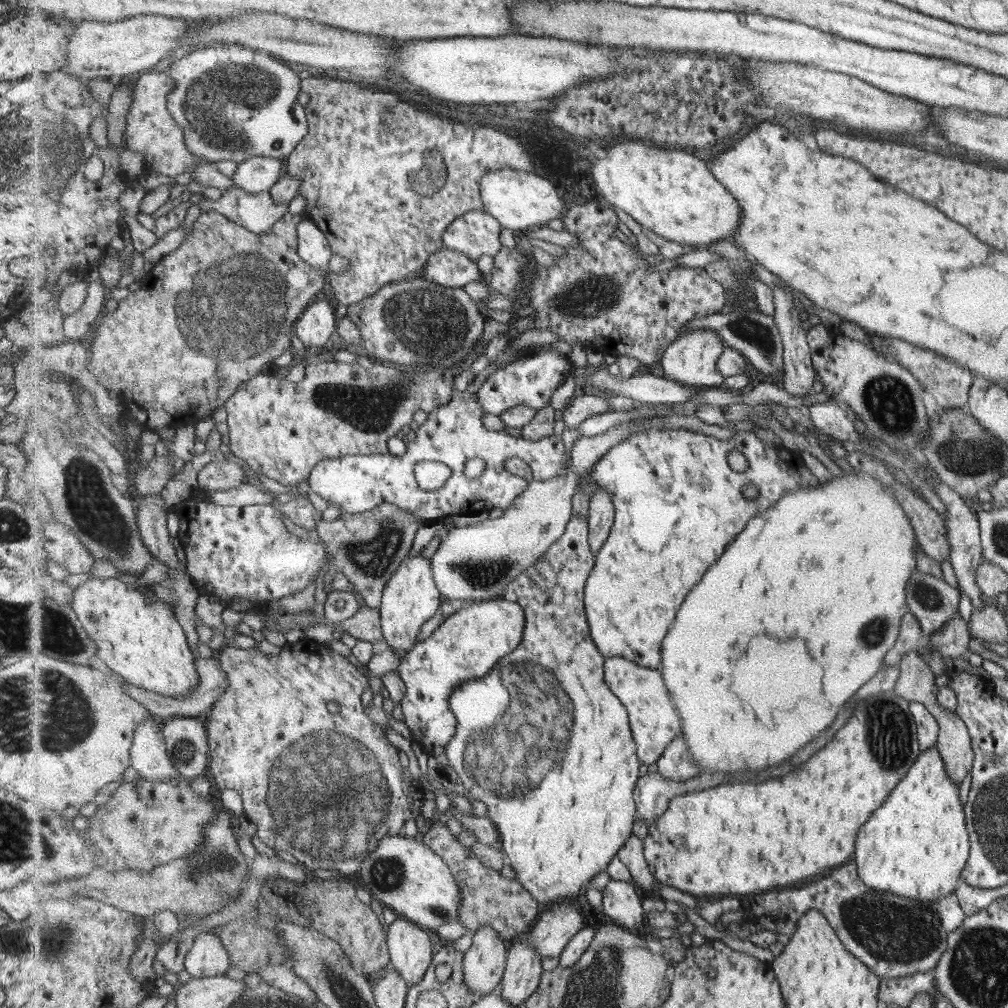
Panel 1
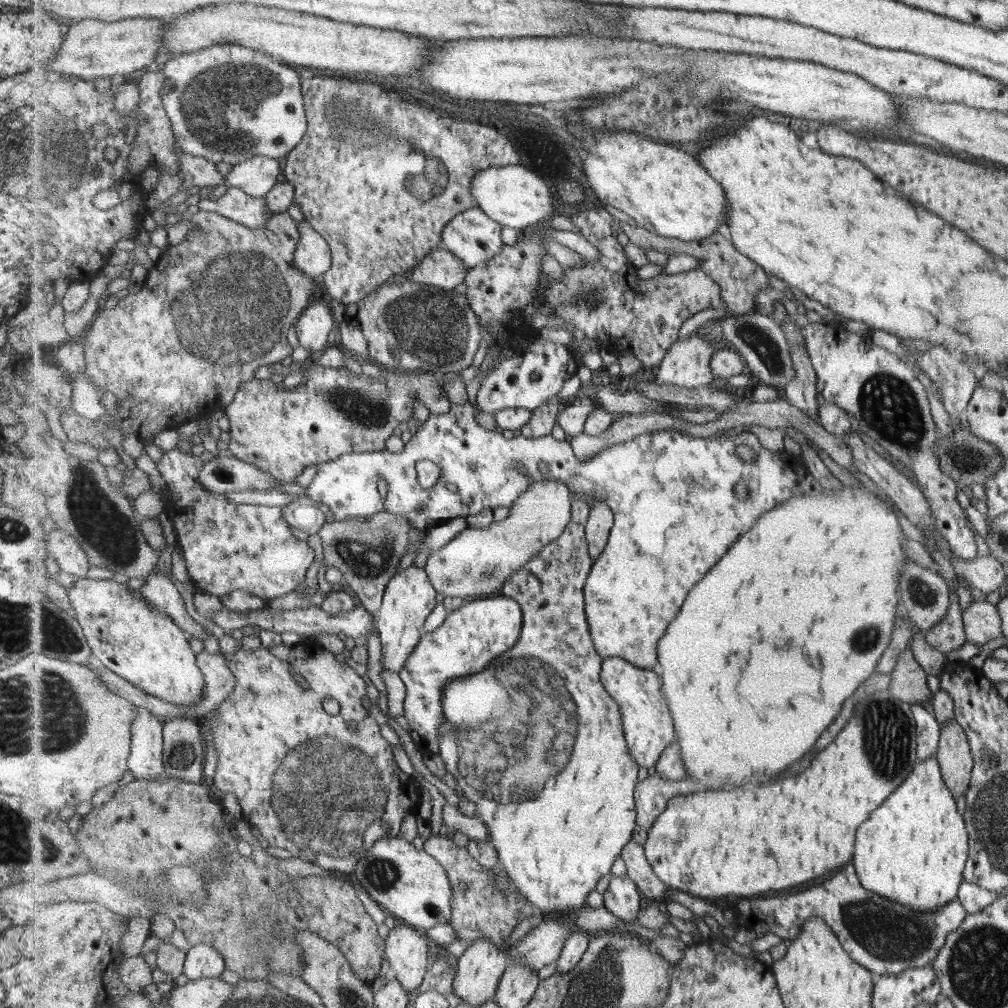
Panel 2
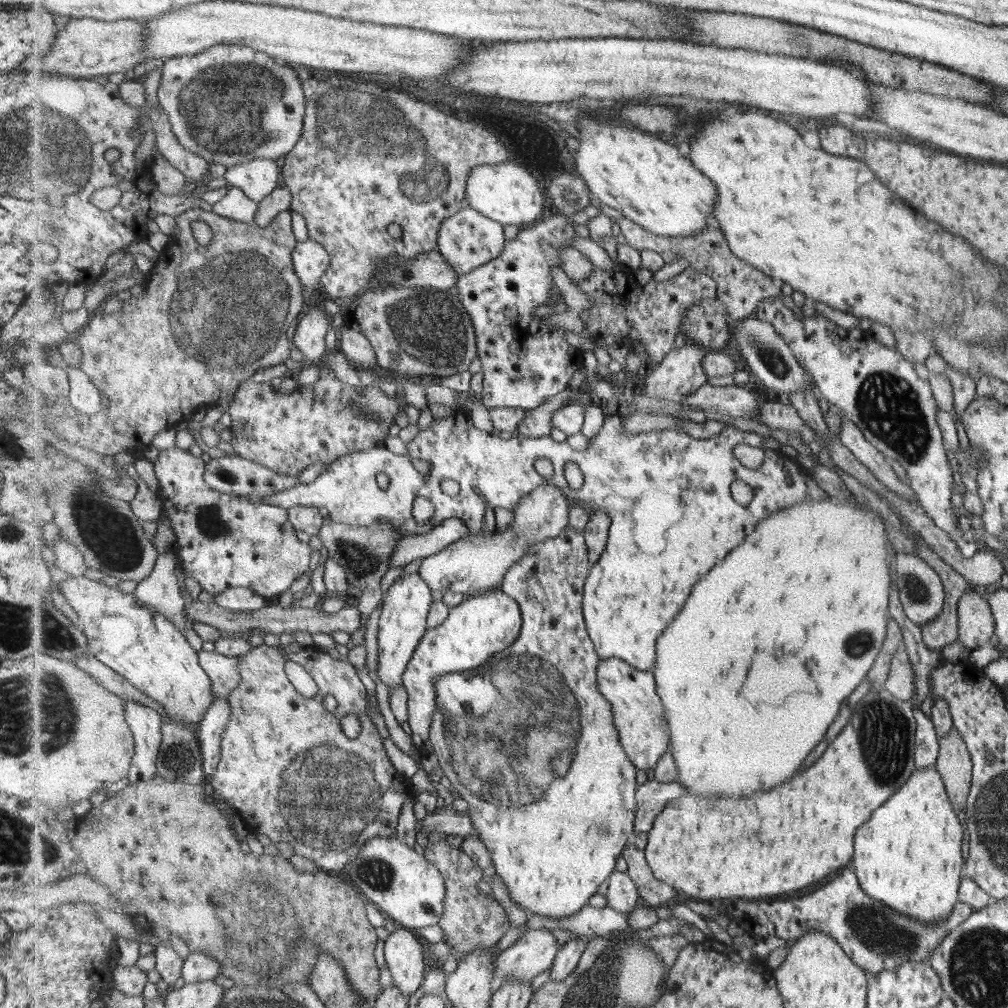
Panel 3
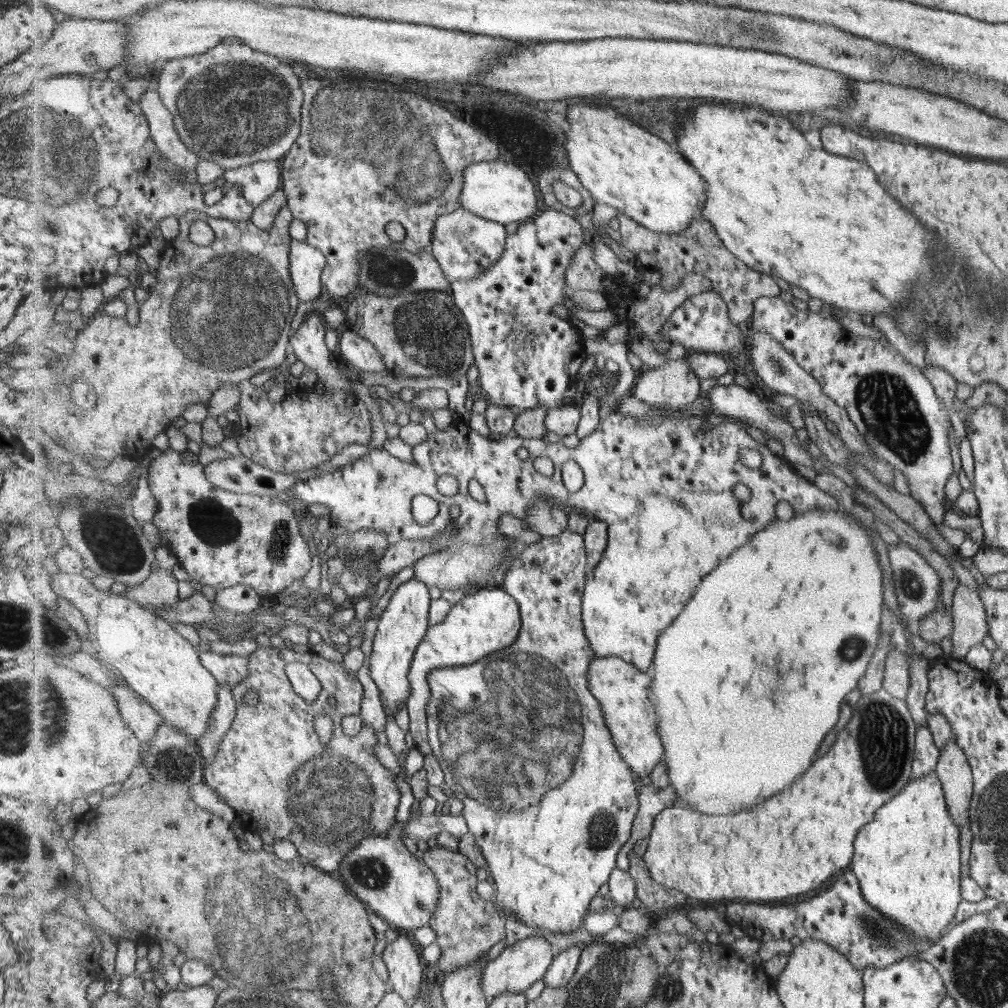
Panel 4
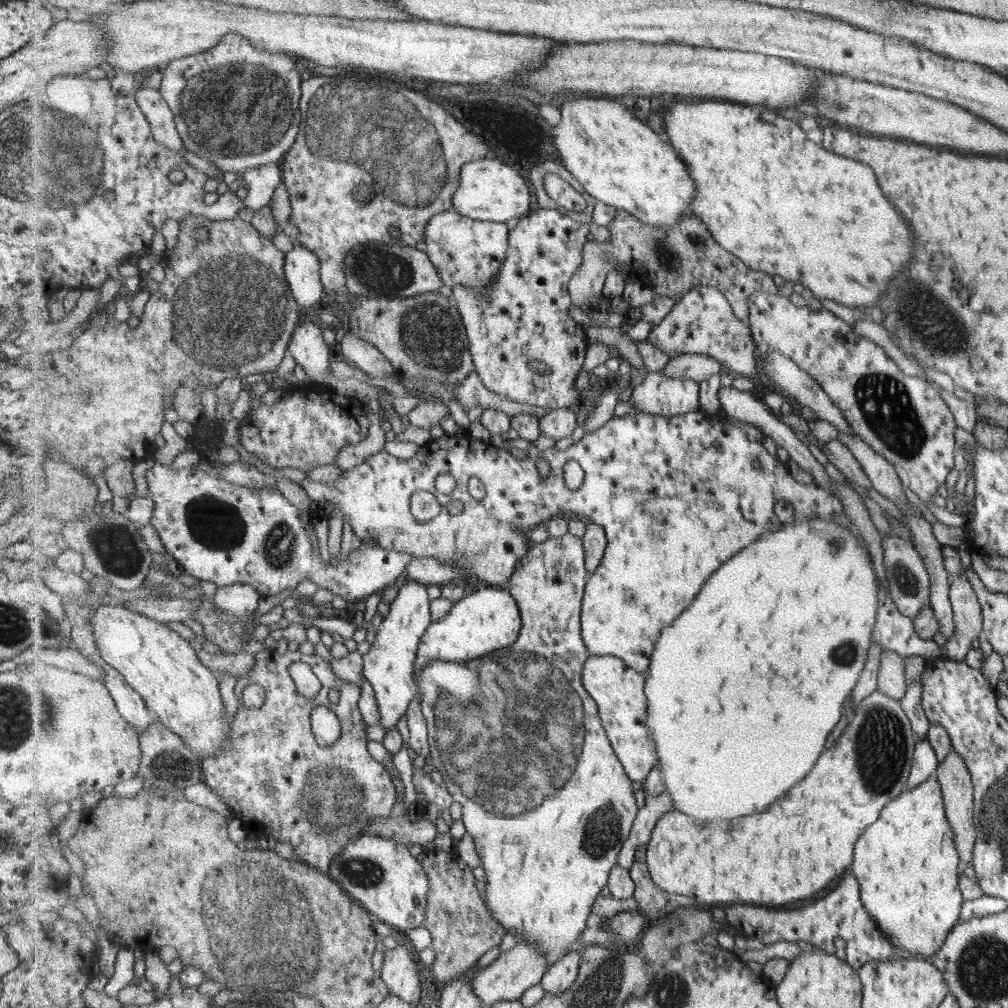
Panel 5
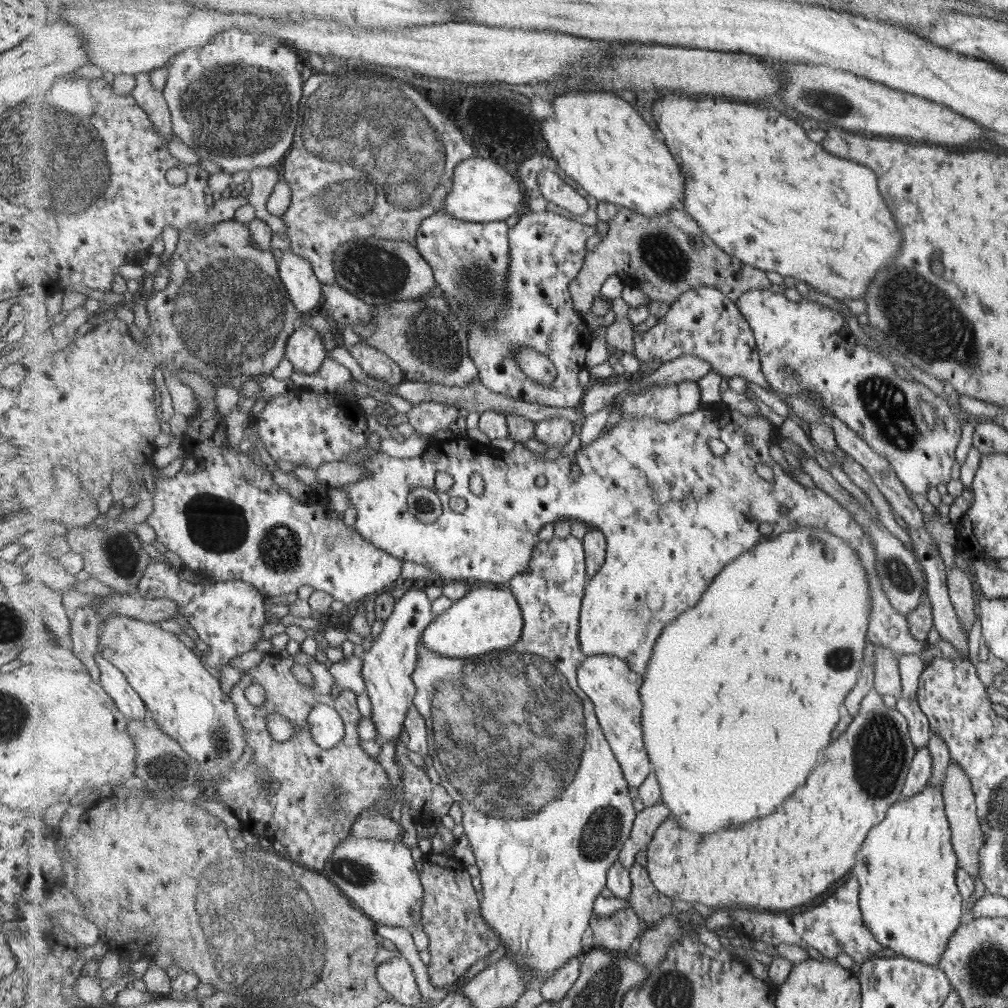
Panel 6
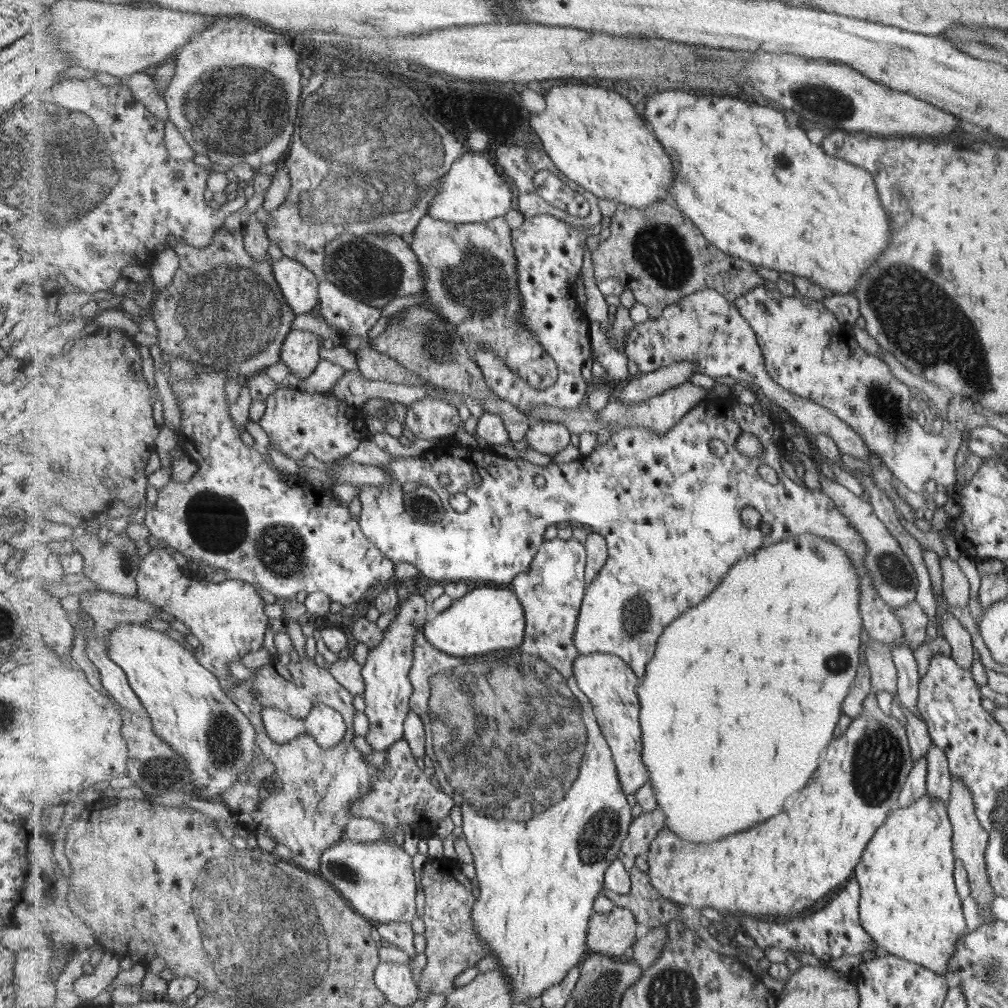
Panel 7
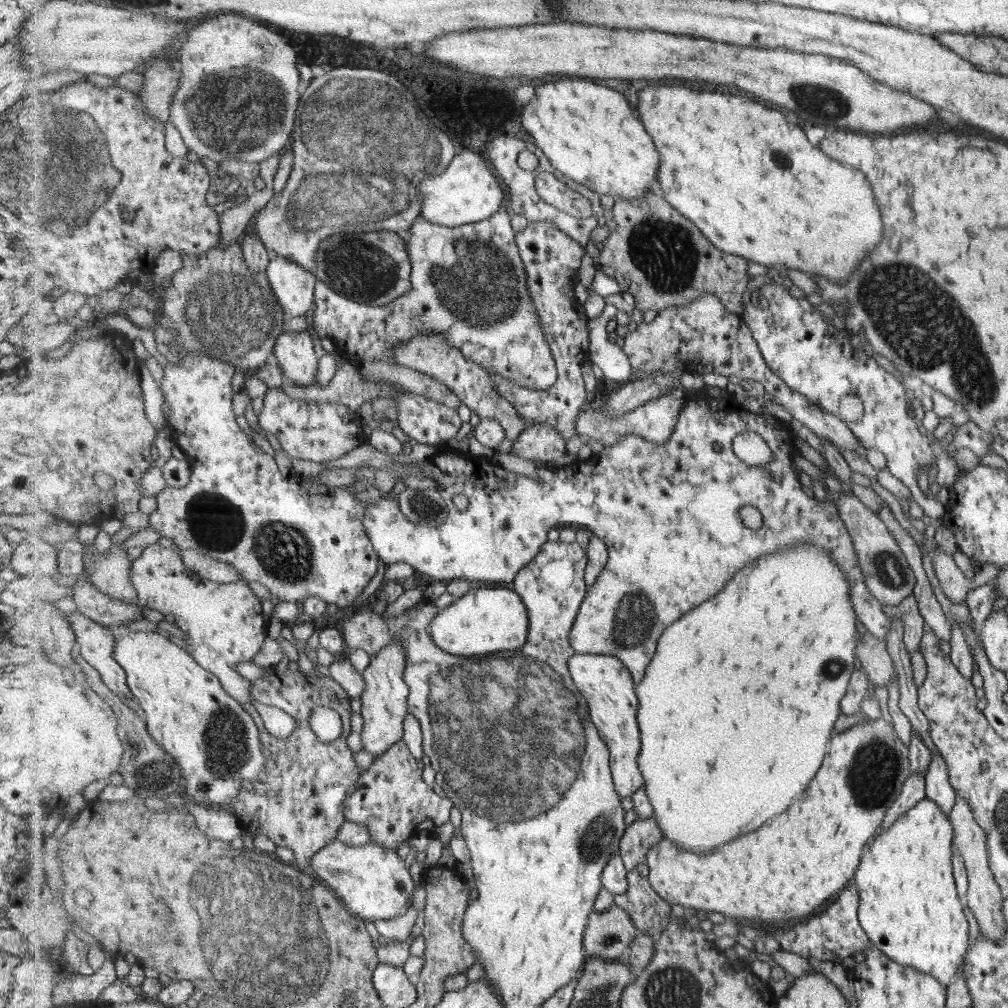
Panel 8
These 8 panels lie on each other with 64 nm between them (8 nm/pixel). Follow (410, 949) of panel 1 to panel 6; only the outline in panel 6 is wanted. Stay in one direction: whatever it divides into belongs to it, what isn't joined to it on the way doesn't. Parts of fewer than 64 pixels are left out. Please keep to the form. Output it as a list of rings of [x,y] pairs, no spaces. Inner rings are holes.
[[[403,954],[379,965],[379,982],[391,998],[407,1006],[419,1006],[421,992],[413,976],[411,962]]]

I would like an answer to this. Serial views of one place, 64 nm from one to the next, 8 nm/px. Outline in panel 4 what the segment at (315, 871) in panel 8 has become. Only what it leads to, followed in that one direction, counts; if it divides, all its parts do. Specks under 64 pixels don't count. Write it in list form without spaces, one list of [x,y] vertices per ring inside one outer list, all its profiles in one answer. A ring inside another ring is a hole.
[[[391,836],[365,838],[345,855],[343,864],[339,865],[334,875],[341,878],[355,896],[367,902],[375,914],[379,914],[398,931],[412,932],[429,925],[433,911],[439,909],[437,899],[441,882],[437,874],[427,866],[424,858],[416,859],[403,842],[393,842]]]

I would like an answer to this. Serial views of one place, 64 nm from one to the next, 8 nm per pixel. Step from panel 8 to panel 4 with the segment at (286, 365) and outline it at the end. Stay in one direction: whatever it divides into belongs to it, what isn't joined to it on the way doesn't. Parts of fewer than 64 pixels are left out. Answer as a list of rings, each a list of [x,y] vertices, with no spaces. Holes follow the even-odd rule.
[[[307,313],[296,329],[295,337],[291,338],[291,346],[298,360],[317,373],[318,380],[345,388],[349,386],[349,379],[338,370],[333,352],[325,344],[325,326],[323,316]]]

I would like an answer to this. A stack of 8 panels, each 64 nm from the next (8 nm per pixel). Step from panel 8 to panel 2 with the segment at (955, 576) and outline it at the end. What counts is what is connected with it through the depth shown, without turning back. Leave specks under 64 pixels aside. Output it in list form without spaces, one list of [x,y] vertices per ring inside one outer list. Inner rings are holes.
[[[973,599],[967,607],[960,609],[960,616],[965,641],[980,646],[991,638],[1003,638],[996,608],[987,601]]]

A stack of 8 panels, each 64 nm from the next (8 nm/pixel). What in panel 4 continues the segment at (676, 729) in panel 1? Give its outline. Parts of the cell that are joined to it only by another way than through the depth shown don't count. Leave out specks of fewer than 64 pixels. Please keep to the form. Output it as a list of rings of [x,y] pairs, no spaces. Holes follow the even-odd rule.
[[[595,657],[595,661],[591,661],[590,678],[591,693],[603,704],[615,746],[638,779],[651,775],[654,768],[664,760],[666,747],[659,734],[658,707],[650,694],[654,680],[650,672],[643,672],[619,657]]]

